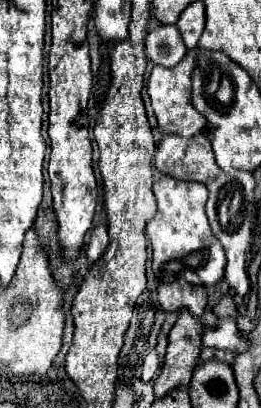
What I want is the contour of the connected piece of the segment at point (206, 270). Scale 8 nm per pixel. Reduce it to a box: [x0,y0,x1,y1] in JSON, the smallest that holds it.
[146,176,226,286]

